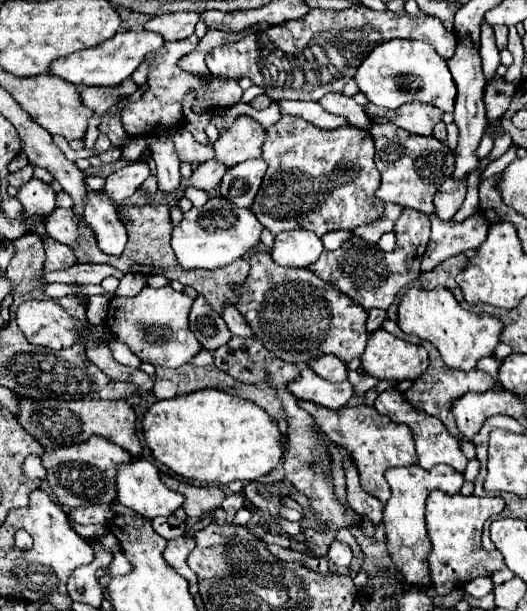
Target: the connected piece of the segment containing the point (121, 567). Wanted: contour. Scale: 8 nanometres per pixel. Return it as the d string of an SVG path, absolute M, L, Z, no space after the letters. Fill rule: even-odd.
M116 552L114 558L112 558L112 564L108 566L108 574L112 576L118 576L118 574L128 574L128 562L124 560L124 554L122 552ZM112 568L112 570L110 570Z

